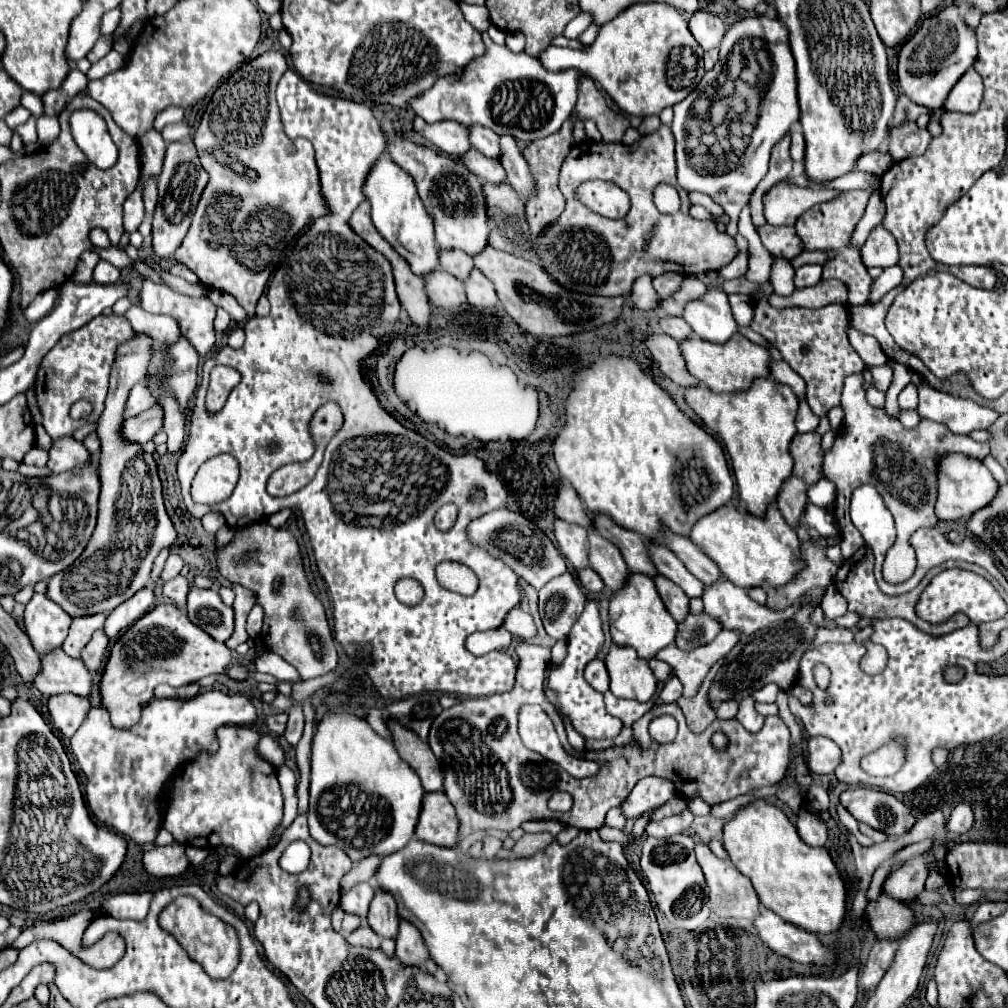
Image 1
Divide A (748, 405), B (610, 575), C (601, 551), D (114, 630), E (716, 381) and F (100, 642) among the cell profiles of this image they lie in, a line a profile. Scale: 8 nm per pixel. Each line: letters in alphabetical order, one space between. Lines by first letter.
A
B C
D
E
F

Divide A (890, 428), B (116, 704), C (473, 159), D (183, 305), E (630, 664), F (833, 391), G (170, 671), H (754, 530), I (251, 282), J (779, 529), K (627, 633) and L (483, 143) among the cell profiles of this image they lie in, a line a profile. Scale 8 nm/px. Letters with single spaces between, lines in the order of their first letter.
A
B G
C
D
E
F
H J
I
K
L

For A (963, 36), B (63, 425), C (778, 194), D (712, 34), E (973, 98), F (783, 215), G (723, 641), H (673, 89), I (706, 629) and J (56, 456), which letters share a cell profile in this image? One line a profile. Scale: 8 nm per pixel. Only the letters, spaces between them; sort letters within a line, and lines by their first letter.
A
B
C F
D
E
G
H
I
J

